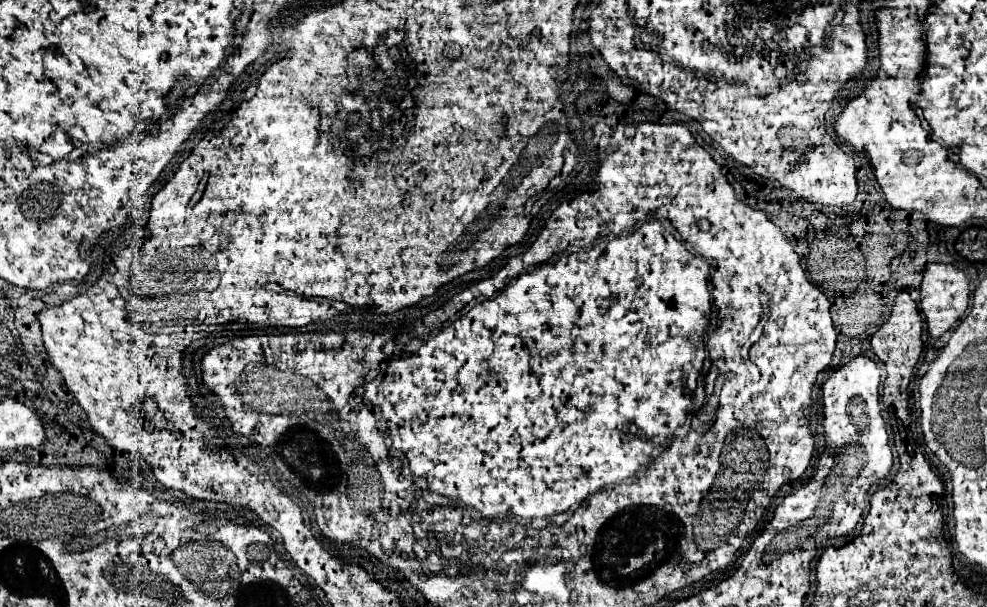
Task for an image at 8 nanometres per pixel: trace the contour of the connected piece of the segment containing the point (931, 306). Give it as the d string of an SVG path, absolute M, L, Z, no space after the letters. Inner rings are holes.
M930 263L926 267L924 279L920 285L920 307L932 337L940 337L942 333L946 333L964 315L964 311L968 309L968 297L970 297L968 279L960 269L956 269L954 265L942 265L942 263Z

